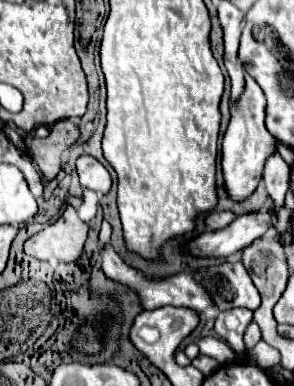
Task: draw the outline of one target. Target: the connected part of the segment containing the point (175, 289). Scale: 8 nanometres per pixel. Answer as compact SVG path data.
M111 246L103 248L103 272L109 280L119 282L119 284L127 286L129 290L133 290L139 296L143 310L153 310L153 308L161 308L161 306L177 306L177 308L191 308L195 312L203 312L205 308L211 306L209 294L205 294L205 288L199 282L195 282L195 278L191 278L191 274L177 272L177 274L171 274L165 278L149 278L141 270L125 264Z

